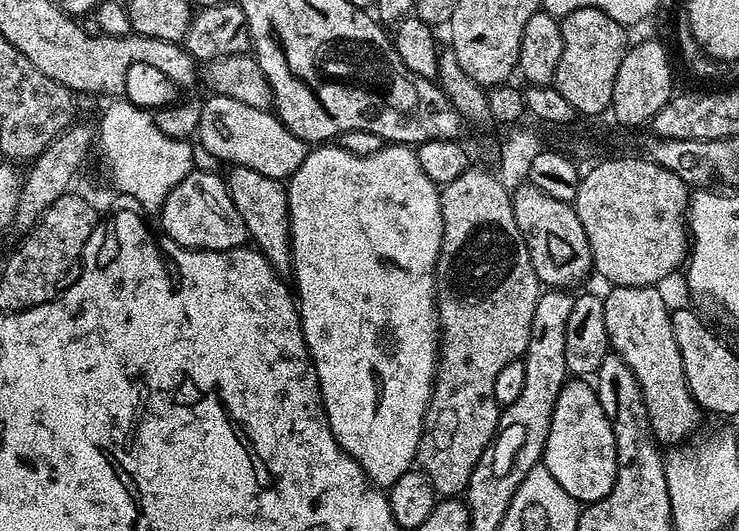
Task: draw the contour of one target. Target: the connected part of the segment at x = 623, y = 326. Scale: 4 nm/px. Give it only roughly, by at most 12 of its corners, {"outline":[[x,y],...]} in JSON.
{"outline":[[612,286],[611,351],[644,391],[657,445],[679,445],[702,409],[656,286]]}

